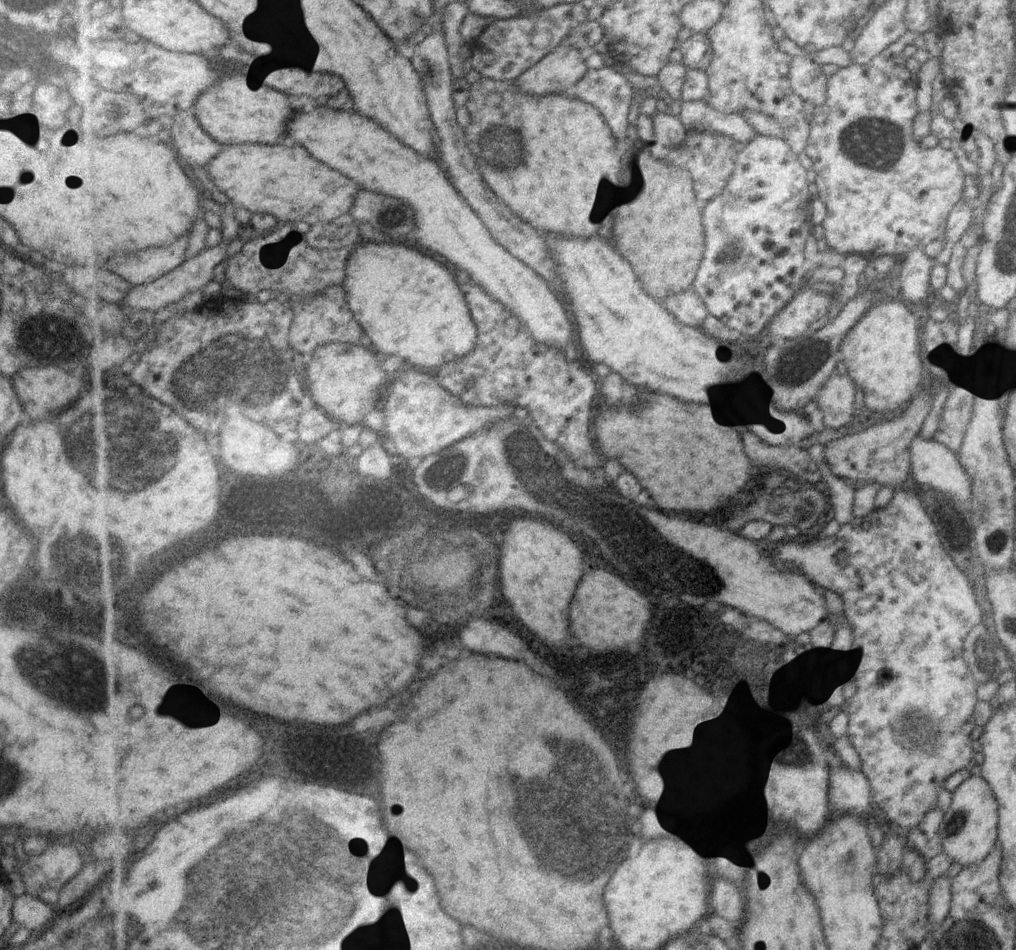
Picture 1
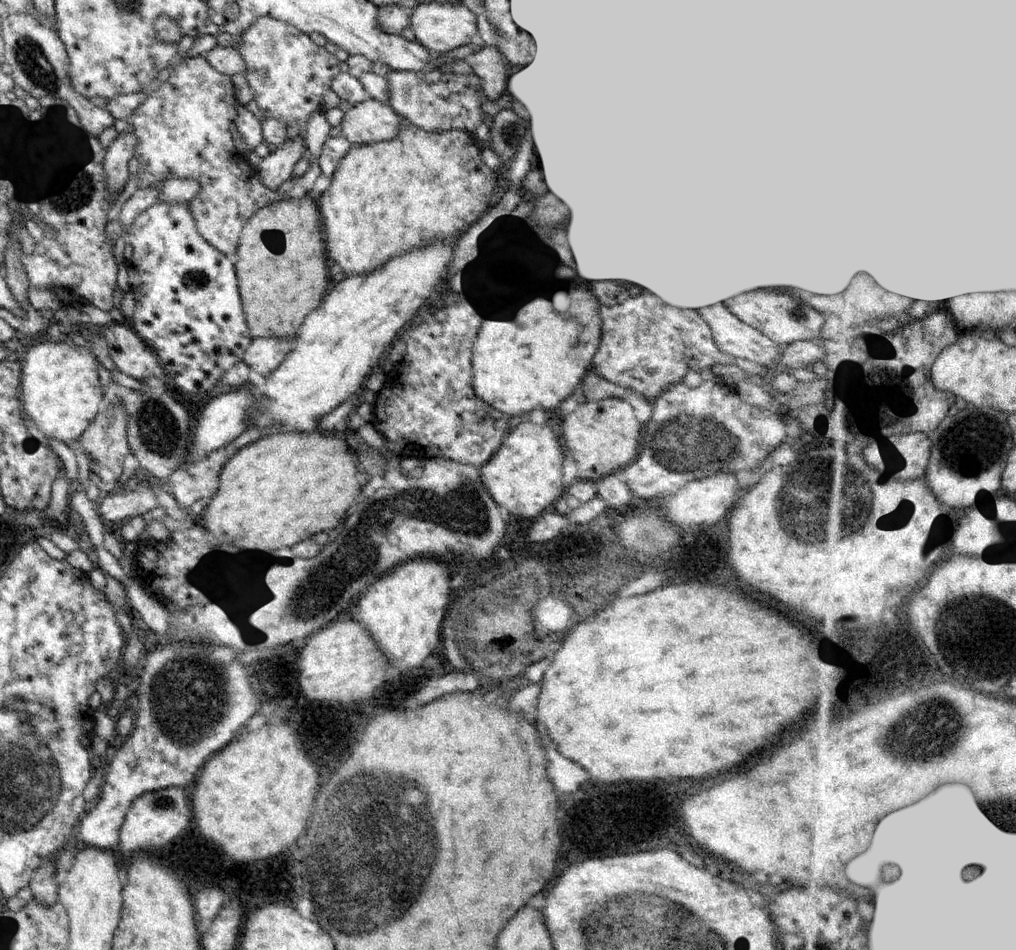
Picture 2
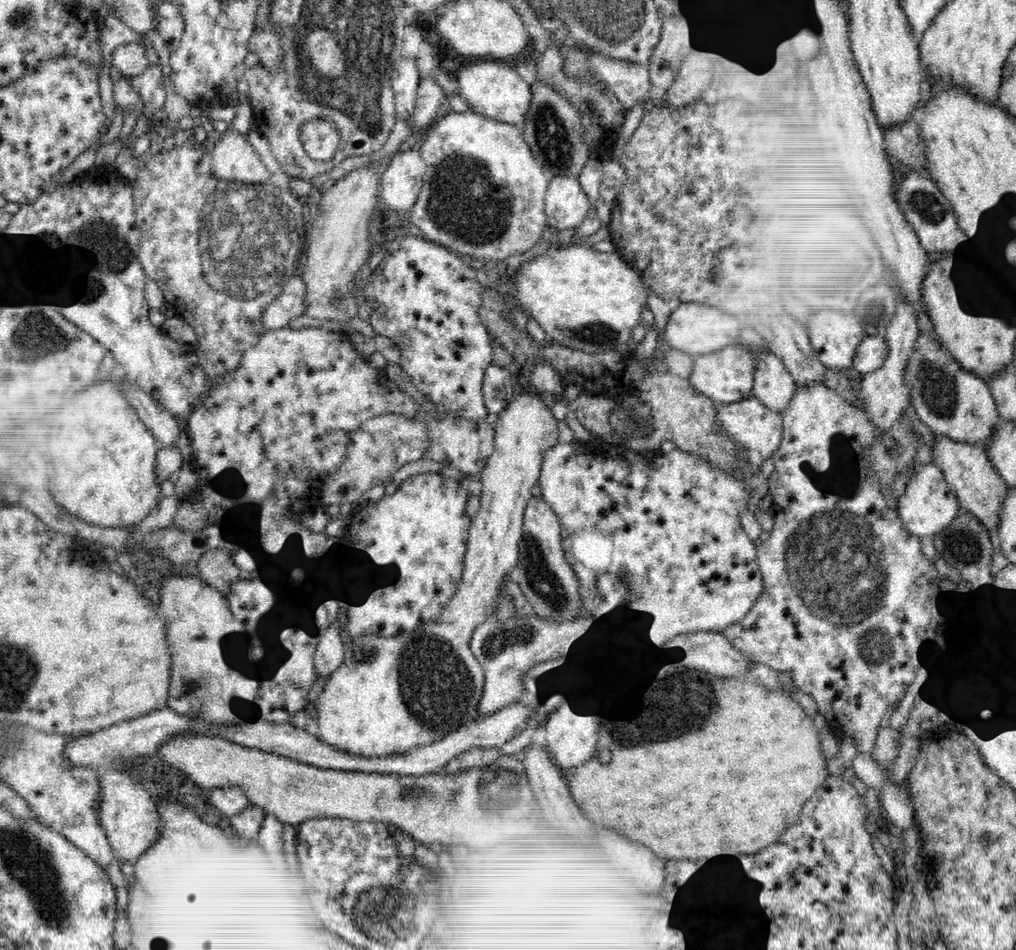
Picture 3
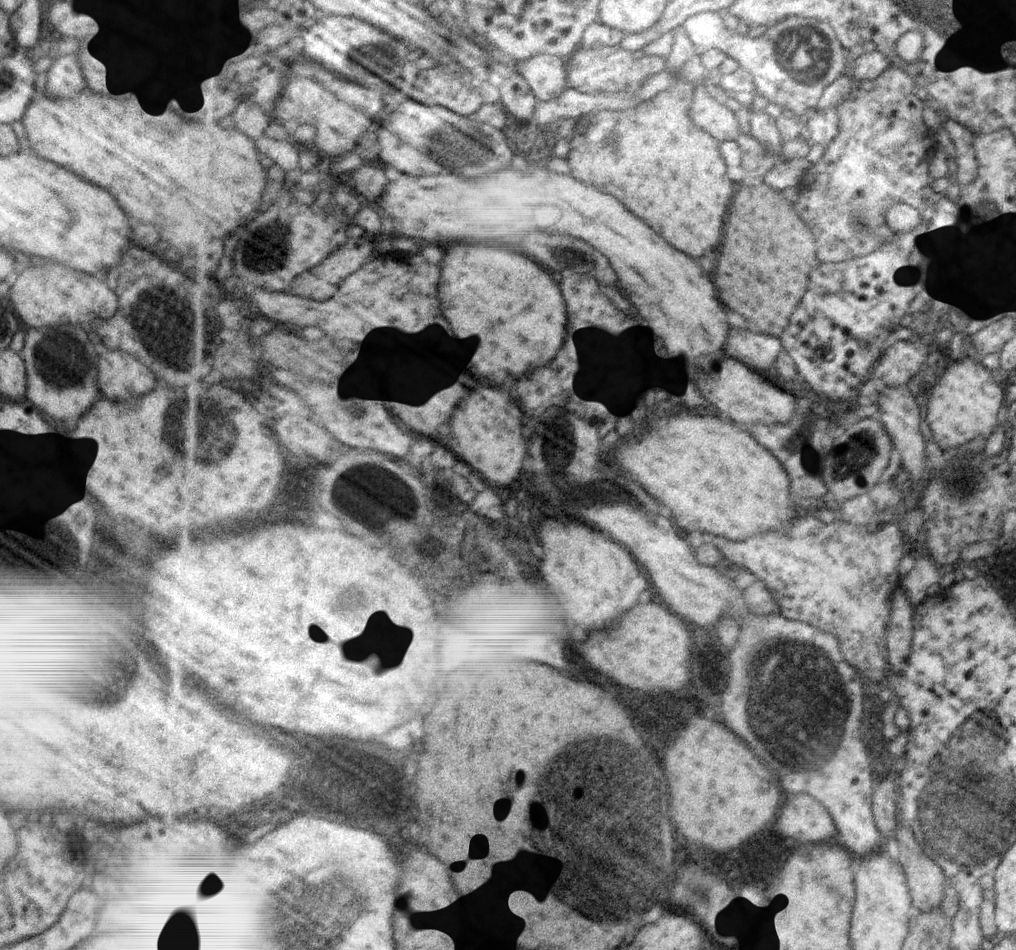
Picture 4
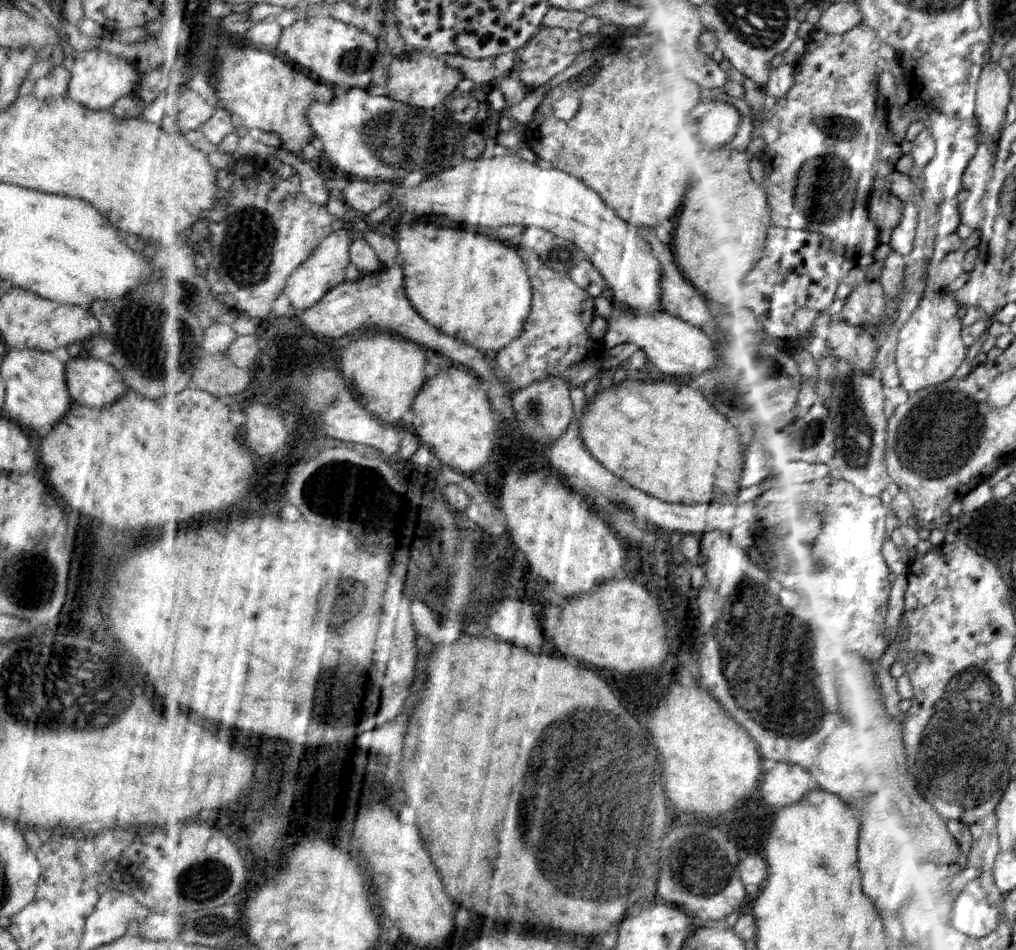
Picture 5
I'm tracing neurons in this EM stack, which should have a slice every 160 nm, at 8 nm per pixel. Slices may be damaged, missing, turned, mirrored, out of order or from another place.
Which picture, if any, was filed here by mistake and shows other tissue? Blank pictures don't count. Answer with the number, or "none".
3

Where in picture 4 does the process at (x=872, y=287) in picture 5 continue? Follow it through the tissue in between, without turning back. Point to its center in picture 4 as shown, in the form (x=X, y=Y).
(x=903, y=360)

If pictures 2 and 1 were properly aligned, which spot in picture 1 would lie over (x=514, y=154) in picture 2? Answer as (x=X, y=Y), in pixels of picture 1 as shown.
(x=427, y=93)

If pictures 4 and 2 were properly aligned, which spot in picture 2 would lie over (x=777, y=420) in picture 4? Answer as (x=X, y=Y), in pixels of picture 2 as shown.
(x=255, y=412)

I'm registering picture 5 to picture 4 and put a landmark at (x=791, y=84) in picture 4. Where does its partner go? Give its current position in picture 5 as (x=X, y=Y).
(x=745, y=51)

